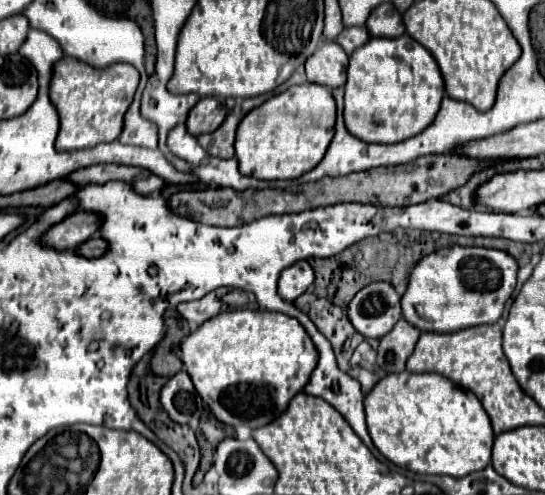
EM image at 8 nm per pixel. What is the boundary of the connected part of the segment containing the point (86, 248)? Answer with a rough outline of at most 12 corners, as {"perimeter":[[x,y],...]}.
{"perimeter":[[100,233],[78,247],[84,257],[100,257],[108,251],[108,243]]}

